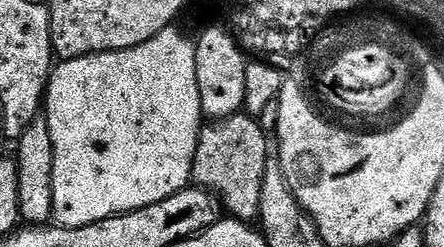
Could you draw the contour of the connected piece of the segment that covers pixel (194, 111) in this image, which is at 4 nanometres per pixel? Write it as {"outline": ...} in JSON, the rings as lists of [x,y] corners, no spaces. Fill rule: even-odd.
{"outline":[[[175,28],[162,30],[152,40],[127,50],[113,50],[107,54],[89,54],[83,58],[67,58],[53,67],[50,85],[46,87],[44,99],[44,117],[52,132],[52,148],[54,149],[54,167],[52,168],[52,215],[59,226],[80,228],[84,224],[96,224],[96,220],[108,220],[108,216],[127,214],[140,208],[148,208],[148,204],[160,204],[160,200],[168,200],[176,192],[185,190],[191,185],[192,164],[196,156],[198,135],[204,125],[204,115],[200,104],[200,88],[196,84],[196,45],[190,42]]]}

